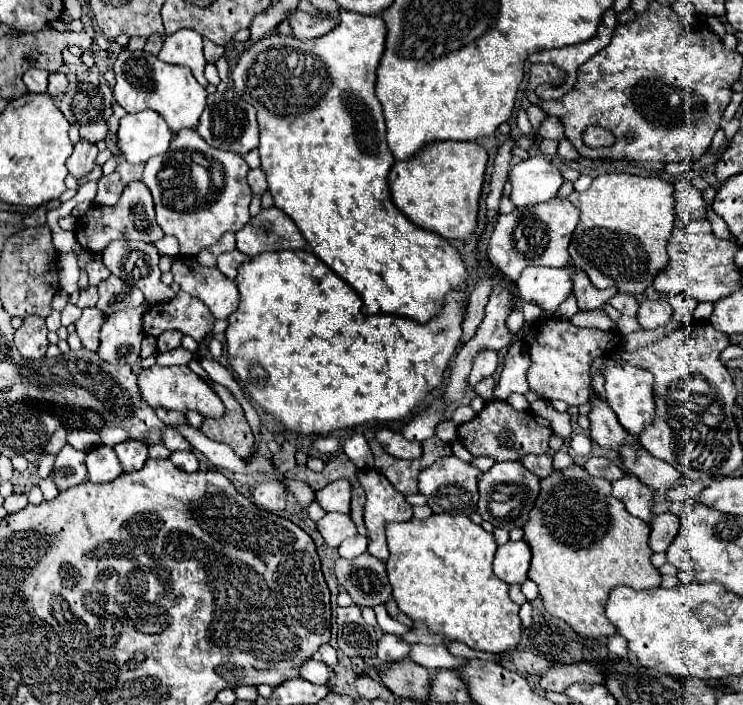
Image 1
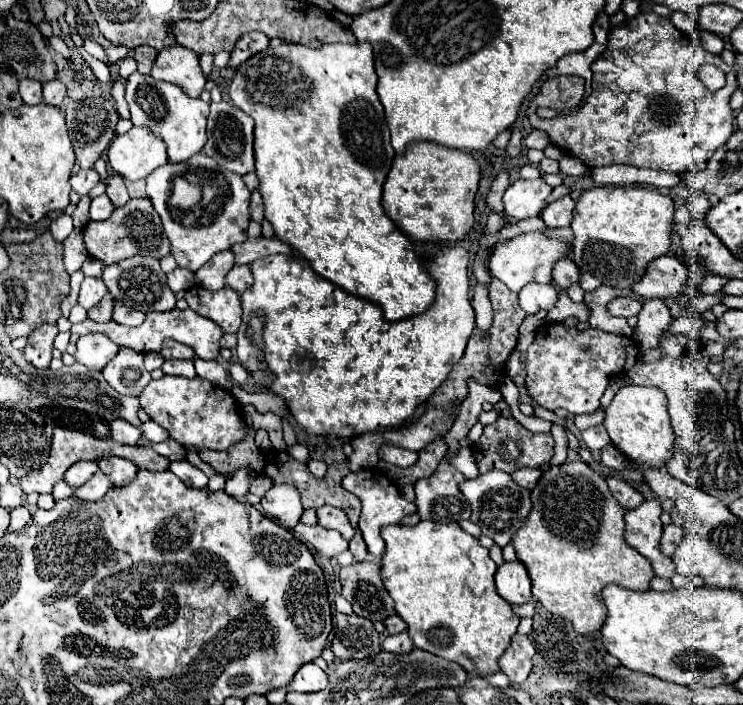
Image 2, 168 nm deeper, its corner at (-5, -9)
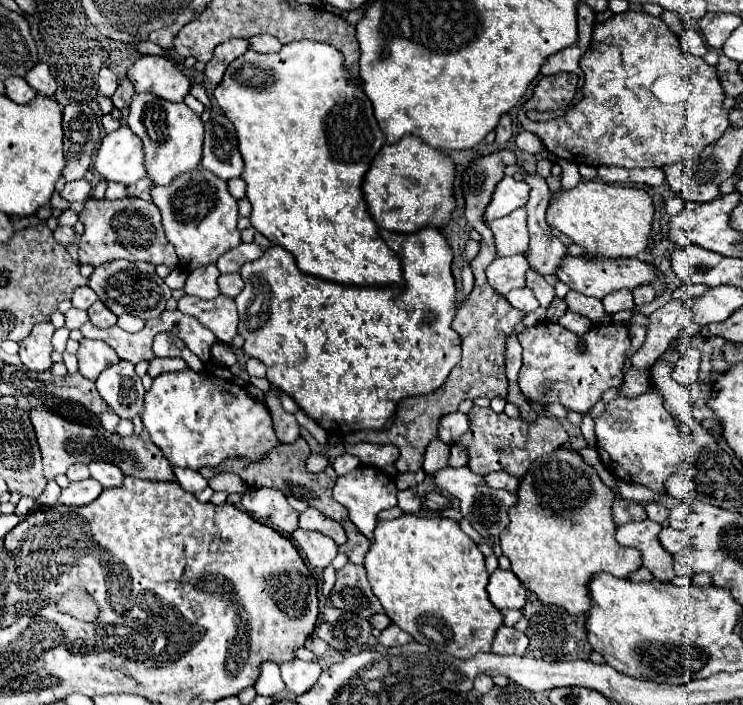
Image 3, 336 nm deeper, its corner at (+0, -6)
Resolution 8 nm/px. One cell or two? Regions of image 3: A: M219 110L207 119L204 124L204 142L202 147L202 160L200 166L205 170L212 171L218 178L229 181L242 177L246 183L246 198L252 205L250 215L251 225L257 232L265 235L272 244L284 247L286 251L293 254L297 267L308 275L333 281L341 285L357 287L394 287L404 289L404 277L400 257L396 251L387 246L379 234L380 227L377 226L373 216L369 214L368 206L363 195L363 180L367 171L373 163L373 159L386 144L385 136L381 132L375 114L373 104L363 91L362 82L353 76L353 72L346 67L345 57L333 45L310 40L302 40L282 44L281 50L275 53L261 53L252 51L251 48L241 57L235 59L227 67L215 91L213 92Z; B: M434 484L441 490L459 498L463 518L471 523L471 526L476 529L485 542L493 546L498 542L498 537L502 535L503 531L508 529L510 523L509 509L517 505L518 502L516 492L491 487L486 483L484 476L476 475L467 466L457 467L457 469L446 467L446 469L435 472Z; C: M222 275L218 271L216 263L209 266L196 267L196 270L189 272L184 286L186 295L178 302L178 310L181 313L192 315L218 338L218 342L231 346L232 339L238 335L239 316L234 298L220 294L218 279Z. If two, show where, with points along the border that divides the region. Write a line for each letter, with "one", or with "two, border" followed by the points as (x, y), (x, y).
A: two, border (218, 110), (231, 121), (235, 129), (237, 149), (243, 162), (241, 176)
B: one
C: two, border (220, 294), (215, 298), (207, 299), (195, 297), (192, 294), (186, 295)

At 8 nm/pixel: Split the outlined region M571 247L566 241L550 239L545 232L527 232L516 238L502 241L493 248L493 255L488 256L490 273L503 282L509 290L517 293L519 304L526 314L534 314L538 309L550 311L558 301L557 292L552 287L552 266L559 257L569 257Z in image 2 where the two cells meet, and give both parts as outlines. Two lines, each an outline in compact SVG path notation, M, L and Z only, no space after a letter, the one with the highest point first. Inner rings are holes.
M537 230L496 244L493 248L493 255L488 256L488 263L491 275L503 282L509 290L517 293L528 283L551 283L553 264L557 263L559 257L569 257L570 255L571 247L566 241L550 239L545 232Z
M536 282L528 283L520 292L517 292L519 304L526 314L534 314L538 309L550 311L558 301L557 292L552 283L538 284Z

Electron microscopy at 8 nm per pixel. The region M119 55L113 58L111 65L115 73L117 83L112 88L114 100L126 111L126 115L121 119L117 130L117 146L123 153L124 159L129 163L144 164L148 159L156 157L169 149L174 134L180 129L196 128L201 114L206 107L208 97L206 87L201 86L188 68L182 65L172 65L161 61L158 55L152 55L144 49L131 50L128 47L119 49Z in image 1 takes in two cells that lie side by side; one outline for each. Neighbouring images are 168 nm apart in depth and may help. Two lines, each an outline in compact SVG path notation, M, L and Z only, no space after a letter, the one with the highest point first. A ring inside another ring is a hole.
M119 49L119 55L113 58L111 65L117 83L112 88L114 100L126 114L137 113L145 109L157 111L169 125L173 134L180 129L196 128L206 107L208 97L206 87L201 86L188 68L161 61L158 55L152 55L144 49Z
M157 111L126 114L117 130L117 146L129 163L144 164L169 149L174 134Z

